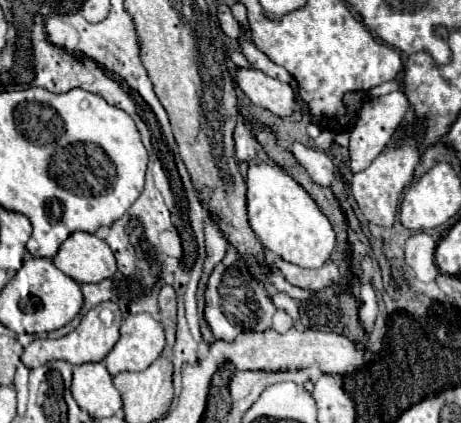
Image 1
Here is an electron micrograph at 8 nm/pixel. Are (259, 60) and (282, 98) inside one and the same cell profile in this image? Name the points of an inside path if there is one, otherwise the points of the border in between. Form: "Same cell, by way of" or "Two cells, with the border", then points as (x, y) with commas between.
Two cells, with the border (250, 68), (258, 69), (259, 71), (263, 71), (265, 75), (273, 77), (273, 79), (278, 79), (283, 83), (290, 84)

